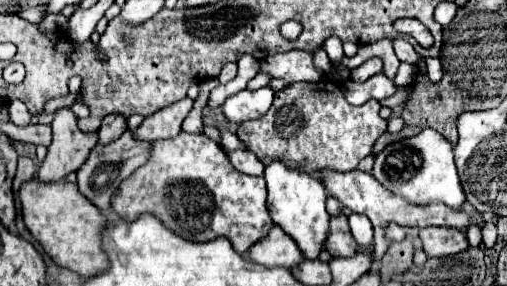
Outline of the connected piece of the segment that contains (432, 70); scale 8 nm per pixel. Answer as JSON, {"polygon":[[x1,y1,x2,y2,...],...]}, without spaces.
{"polygon":[[427,57,427,75,431,81,439,81,443,71,441,71,441,61,439,59,433,59,433,57]]}

